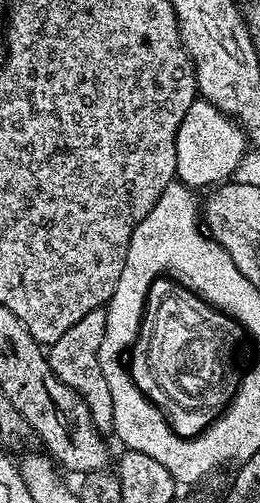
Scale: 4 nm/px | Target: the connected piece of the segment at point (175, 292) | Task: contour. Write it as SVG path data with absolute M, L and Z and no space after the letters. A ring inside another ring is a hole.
M154 280L146 300L154 300L154 296L162 296L161 303L157 307L143 307L142 326L132 349L133 355L142 356L138 358L144 358L144 363L150 367L146 371L146 384L138 384L138 389L153 404L175 404L178 407L178 421L175 419L172 424L176 435L197 436L206 429L206 425L222 415L224 406L238 393L238 383L242 381L242 372L238 368L238 351L242 348L244 333L231 316L225 316L219 308L213 308L199 296L189 292L177 280Z

